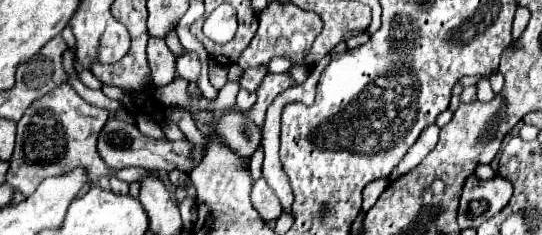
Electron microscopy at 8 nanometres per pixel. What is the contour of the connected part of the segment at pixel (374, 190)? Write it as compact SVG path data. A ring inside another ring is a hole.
M382 179L382 181L372 181L372 183L366 185L366 189L364 189L364 203L362 203L362 211L364 213L378 201L380 193L388 187L388 183L390 183L388 179Z

